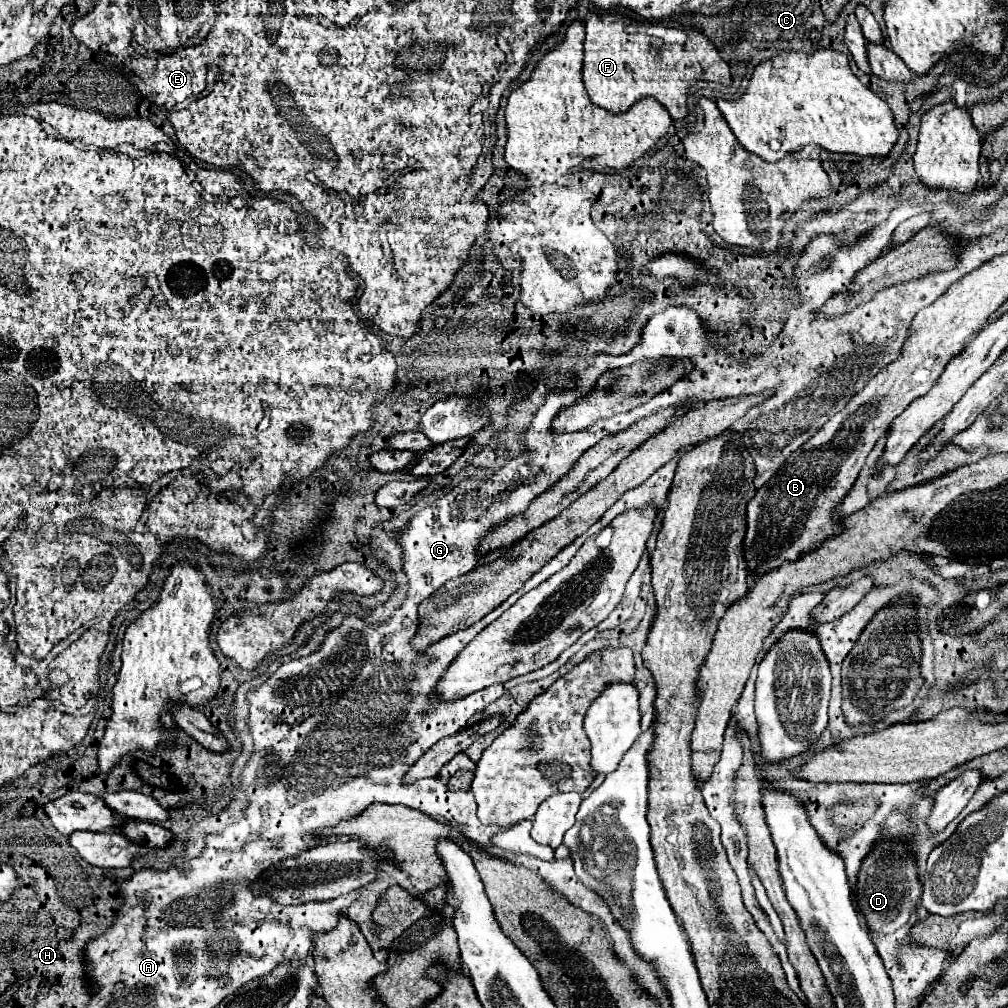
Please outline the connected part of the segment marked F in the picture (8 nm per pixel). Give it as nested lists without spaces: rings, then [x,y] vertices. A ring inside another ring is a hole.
[[[587,13],[587,37],[585,37],[585,59],[583,59],[583,81],[593,103],[599,107],[621,113],[627,111],[637,99],[651,95],[655,97],[673,119],[683,119],[687,115],[687,89],[697,79],[709,79],[723,85],[731,83],[729,65],[719,57],[717,47],[705,37],[697,27],[689,27],[689,39],[683,45],[667,45],[663,39],[649,37],[639,31],[629,29],[629,17],[621,13]],[[651,45],[659,47],[659,53],[653,55]]]

